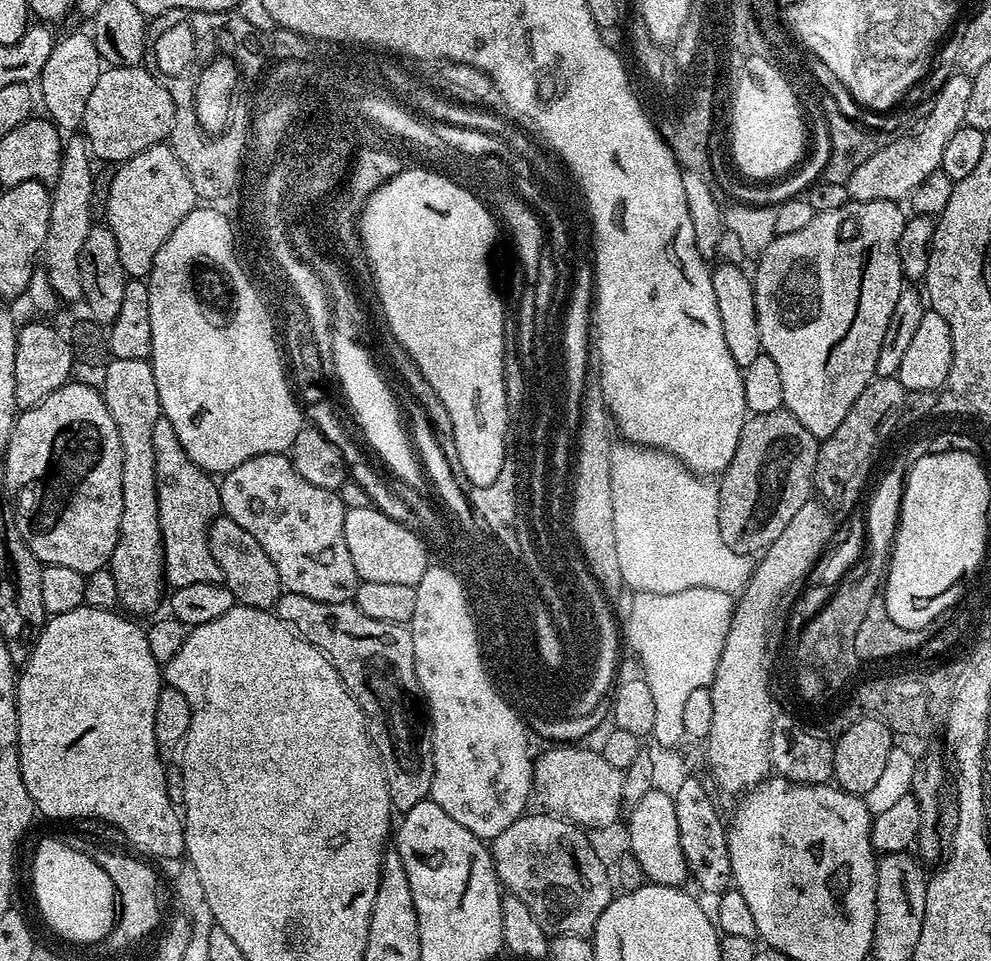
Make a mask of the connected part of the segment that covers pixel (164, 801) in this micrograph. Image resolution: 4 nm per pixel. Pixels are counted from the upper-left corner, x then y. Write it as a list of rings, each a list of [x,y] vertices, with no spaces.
[[[87,606],[66,610],[66,614],[47,617],[46,623],[39,629],[31,645],[28,661],[19,669],[16,678],[16,713],[18,714],[22,782],[26,782],[26,790],[35,802],[37,813],[41,817],[44,815],[52,820],[73,820],[73,822],[86,819],[104,820],[108,826],[116,827],[130,843],[137,844],[141,848],[139,849],[141,853],[149,852],[149,854],[144,854],[149,857],[161,856],[164,860],[172,860],[175,856],[185,855],[184,826],[177,805],[172,804],[167,794],[164,764],[159,760],[158,746],[154,736],[155,707],[162,687],[162,666],[156,661],[154,654],[150,654],[147,631],[143,627],[139,628],[132,620],[135,619],[119,611],[94,610]]]

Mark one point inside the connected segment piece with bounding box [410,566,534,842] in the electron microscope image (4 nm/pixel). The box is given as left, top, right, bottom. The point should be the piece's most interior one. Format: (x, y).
(483, 768)

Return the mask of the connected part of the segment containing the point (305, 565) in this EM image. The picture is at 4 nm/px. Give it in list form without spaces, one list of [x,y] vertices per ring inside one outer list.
[[[282,452],[255,456],[242,462],[242,466],[234,466],[234,470],[223,473],[219,486],[223,515],[238,522],[242,530],[254,534],[258,546],[266,550],[270,562],[274,562],[278,569],[280,587],[284,592],[306,594],[306,598],[314,598],[318,602],[343,604],[355,597],[361,579],[354,570],[350,549],[346,547],[346,509],[339,492],[322,490],[322,486],[306,482],[306,478],[294,470],[291,459]]]

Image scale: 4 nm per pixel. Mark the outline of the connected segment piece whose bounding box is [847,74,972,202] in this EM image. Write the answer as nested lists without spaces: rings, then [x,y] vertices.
[[[968,74],[952,76],[940,88],[932,109],[909,130],[905,136],[889,139],[878,154],[866,158],[848,179],[848,198],[852,202],[878,202],[895,200],[904,202],[911,197],[912,191],[930,174],[940,171],[942,153],[945,152],[954,130],[965,127],[966,105],[970,102],[972,77]]]

